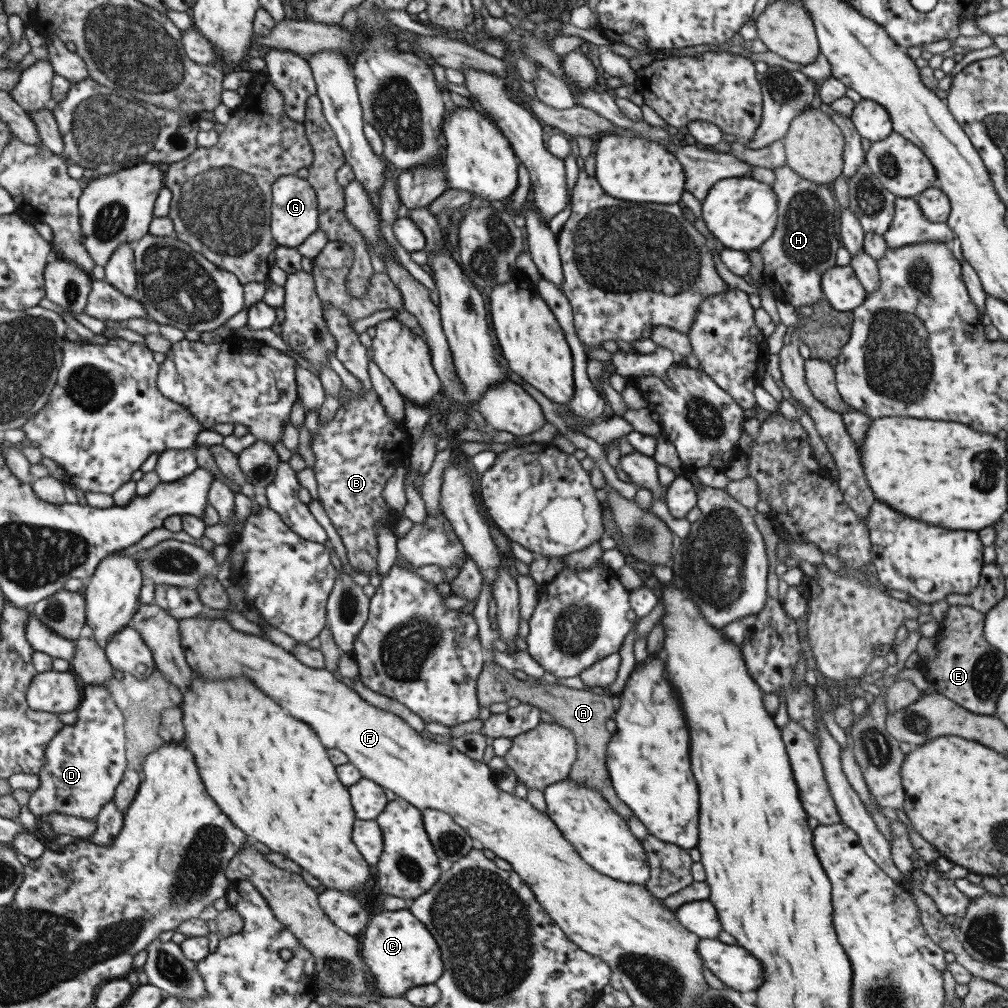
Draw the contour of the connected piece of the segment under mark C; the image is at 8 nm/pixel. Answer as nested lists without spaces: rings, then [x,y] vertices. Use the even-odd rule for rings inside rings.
[[[408,909],[375,914],[358,939],[360,957],[371,976],[372,990],[380,996],[401,997],[409,988],[433,984],[443,974],[444,964],[435,939]]]

